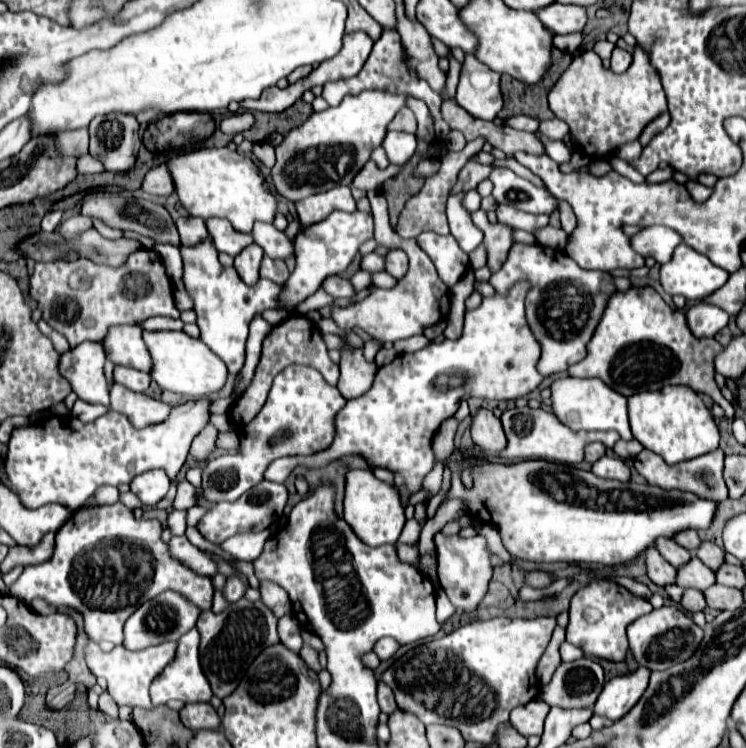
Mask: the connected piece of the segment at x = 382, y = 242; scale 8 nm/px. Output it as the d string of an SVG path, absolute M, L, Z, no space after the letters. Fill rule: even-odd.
M369 190L367 198L369 198L371 210L373 210L375 241L378 246L397 245L397 248L405 250L409 256L409 272L405 274L403 282L399 280L397 286L391 290L381 290L381 288L373 286L371 296L367 296L365 300L345 306L345 308L333 308L333 320L337 322L339 328L351 330L357 326L357 328L365 330L371 338L383 340L383 342L395 342L395 340L411 338L415 334L423 334L425 328L437 324L439 320L443 320L447 316L451 306L449 290L439 278L431 258L417 246L415 240L395 238L397 234L391 228L389 216L387 216L387 202L381 196L381 192ZM423 274L429 274L429 278L423 278Z

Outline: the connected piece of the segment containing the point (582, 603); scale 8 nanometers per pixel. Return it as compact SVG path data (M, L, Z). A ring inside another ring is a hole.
M601 580L591 582L583 586L573 598L571 598L571 610L569 610L569 626L567 626L567 642L579 646L585 656L597 656L605 660L619 662L627 654L627 636L625 628L635 622L637 618L649 614L653 610L649 600L641 600L633 594L629 594L623 586Z

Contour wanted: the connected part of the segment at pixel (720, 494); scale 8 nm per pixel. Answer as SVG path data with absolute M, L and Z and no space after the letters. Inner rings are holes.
M643 450L641 454L635 456L635 468L637 472L653 486L661 486L665 490L683 490L683 492L693 492L699 498L707 498L707 500L715 500L715 502L723 502L727 500L727 486L723 482L723 452L715 450L709 454L703 454L699 458L669 466L665 464L665 460L661 460L657 454L653 454L651 450Z

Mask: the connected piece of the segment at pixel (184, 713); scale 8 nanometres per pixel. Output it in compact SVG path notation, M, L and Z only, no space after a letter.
M187 704L179 714L181 714L181 722L193 732L219 730L221 726L219 716L211 704Z

